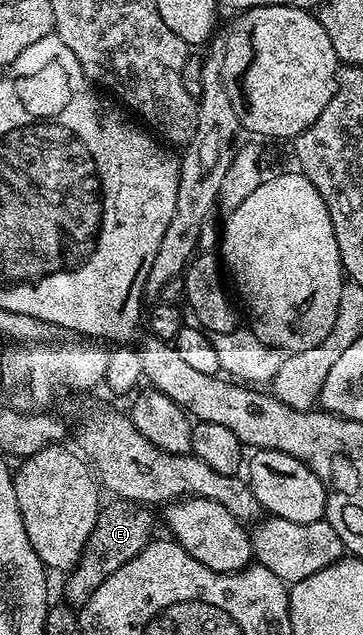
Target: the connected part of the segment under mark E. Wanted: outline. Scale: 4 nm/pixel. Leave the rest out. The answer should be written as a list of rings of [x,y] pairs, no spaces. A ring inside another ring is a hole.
[[[115,500],[113,504],[106,503],[99,511],[96,526],[92,530],[91,537],[84,544],[80,560],[68,573],[63,588],[62,599],[64,603],[75,610],[85,606],[91,595],[113,574],[119,570],[119,566],[126,565],[131,558],[146,547],[152,539],[153,518],[148,509],[139,507],[128,501]]]

